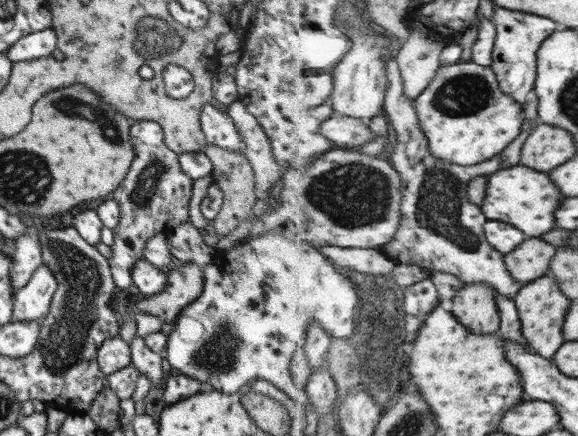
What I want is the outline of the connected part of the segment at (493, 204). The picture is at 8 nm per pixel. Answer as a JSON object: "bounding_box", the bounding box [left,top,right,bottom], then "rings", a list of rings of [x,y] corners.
{"bounding_box":[482,164,560,237],"rings":[[[520,164],[506,169],[500,169],[489,177],[486,199],[482,210],[490,221],[506,222],[518,226],[519,230],[529,237],[542,237],[556,226],[554,210],[560,202],[560,188],[550,180],[550,173],[534,170]]]}

